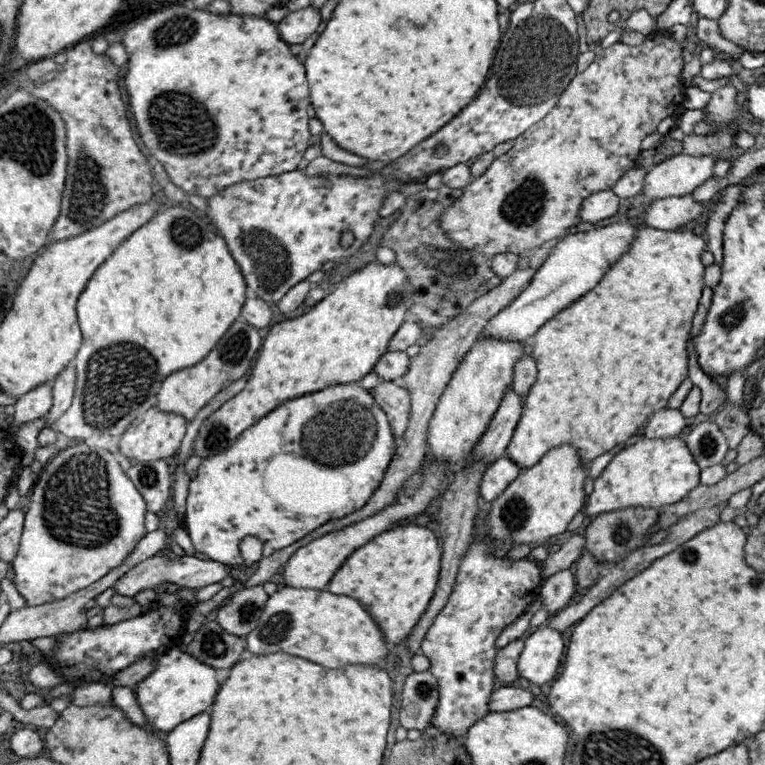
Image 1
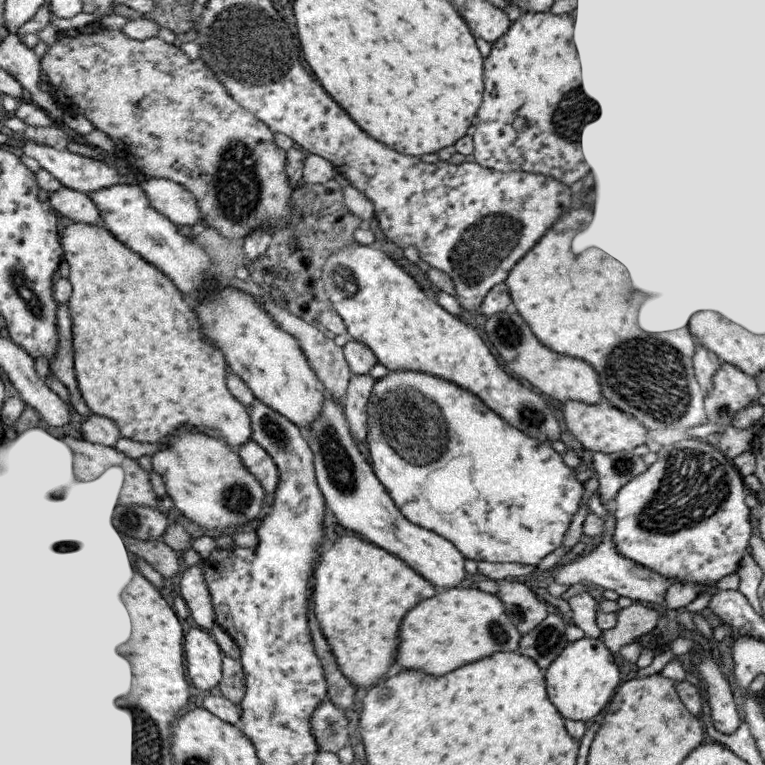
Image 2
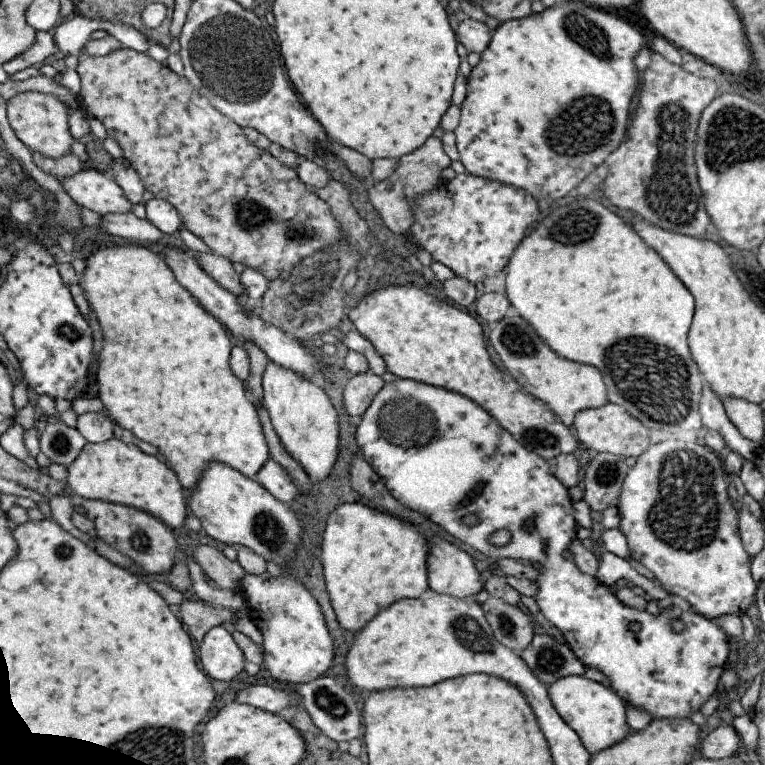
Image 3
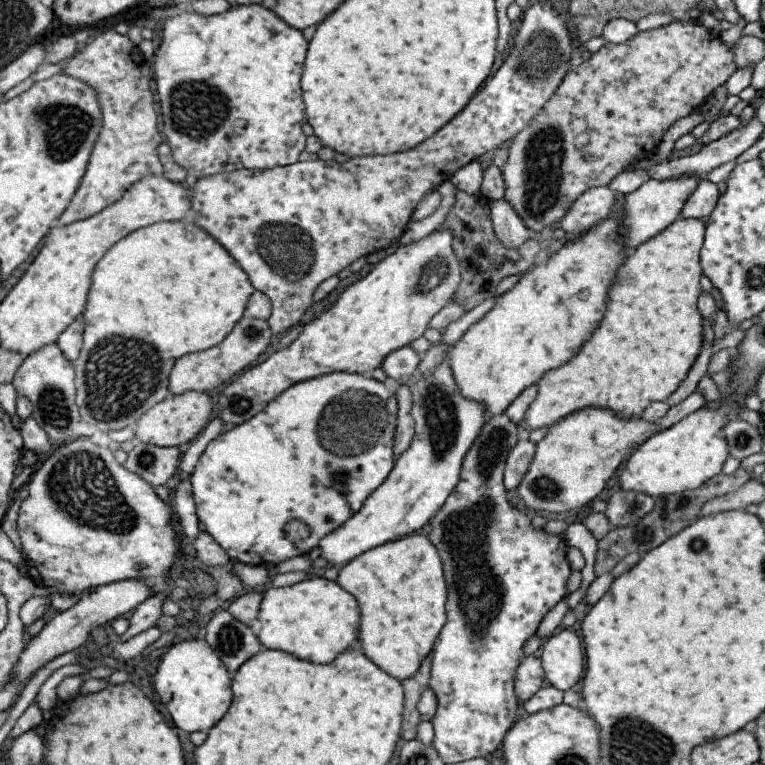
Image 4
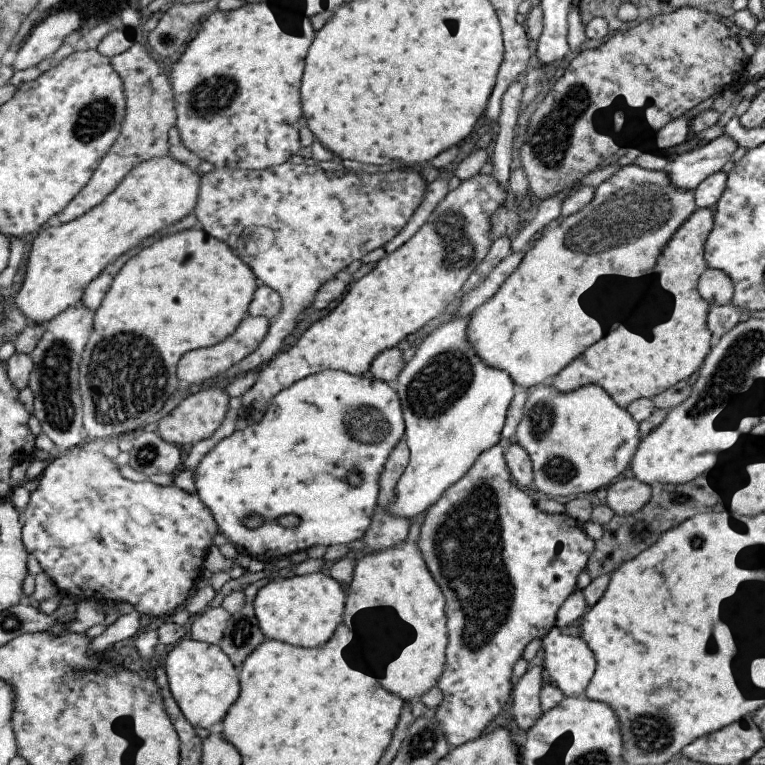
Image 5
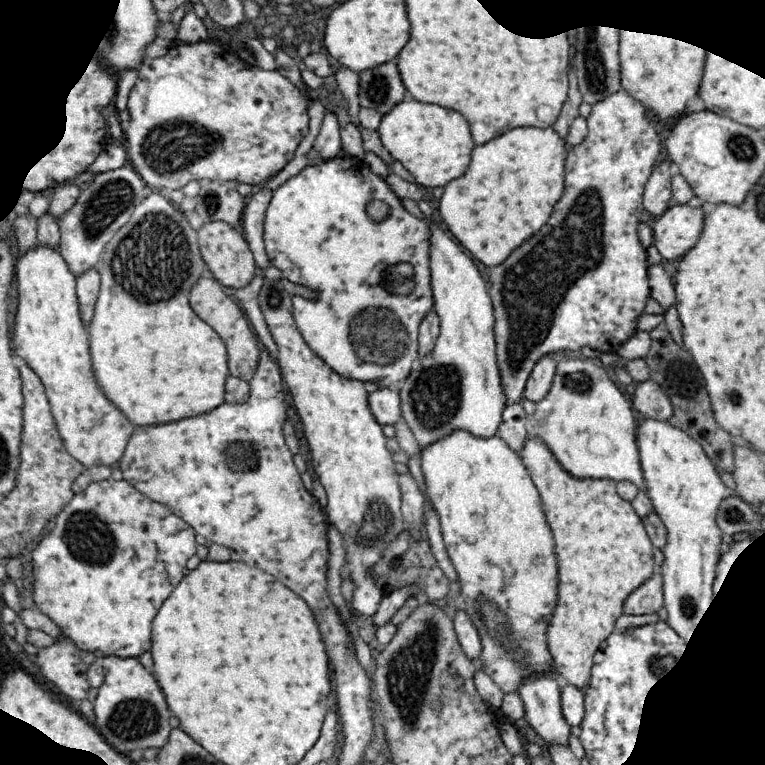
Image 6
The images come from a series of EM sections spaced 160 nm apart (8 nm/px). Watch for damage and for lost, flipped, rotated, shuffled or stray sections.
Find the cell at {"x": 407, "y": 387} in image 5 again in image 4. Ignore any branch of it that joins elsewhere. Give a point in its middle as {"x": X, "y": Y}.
{"x": 445, "y": 424}

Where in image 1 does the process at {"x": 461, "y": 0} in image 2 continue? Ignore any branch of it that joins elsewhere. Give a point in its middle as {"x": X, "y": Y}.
{"x": 298, "y": 28}

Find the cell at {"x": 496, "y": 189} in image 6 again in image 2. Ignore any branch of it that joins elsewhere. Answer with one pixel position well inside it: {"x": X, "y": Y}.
{"x": 362, "y": 594}

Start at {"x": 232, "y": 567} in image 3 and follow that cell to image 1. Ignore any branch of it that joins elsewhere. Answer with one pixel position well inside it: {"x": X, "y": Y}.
{"x": 568, "y": 553}

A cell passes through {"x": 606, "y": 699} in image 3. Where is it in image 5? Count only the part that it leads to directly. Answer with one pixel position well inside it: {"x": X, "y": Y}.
{"x": 203, "y": 683}

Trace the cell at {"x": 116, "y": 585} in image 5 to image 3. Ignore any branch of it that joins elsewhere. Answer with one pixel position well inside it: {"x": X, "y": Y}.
{"x": 673, "y": 507}

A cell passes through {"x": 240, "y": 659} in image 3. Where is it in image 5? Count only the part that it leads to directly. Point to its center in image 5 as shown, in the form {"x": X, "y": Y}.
{"x": 570, "y": 664}

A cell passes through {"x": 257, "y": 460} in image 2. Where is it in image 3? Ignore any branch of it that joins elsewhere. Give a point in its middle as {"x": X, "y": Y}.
{"x": 273, "y": 477}

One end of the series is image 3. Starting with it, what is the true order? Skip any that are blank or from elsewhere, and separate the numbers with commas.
3, 1, 2, 4, 6, 5

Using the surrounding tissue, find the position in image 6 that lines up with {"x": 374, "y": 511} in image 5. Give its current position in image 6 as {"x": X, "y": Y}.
{"x": 437, "y": 267}

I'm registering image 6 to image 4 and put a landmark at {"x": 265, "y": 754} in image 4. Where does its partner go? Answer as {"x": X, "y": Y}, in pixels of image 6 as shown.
{"x": 462, "y": 1}

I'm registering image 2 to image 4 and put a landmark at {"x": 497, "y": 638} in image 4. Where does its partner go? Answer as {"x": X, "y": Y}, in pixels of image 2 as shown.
{"x": 259, "y": 652}

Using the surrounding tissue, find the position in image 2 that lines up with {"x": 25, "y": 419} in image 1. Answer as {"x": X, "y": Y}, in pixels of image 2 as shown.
{"x": 751, "y": 415}

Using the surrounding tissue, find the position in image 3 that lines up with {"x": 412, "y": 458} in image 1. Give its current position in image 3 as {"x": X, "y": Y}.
{"x": 348, "y": 449}

